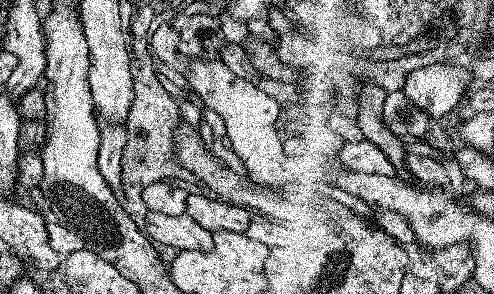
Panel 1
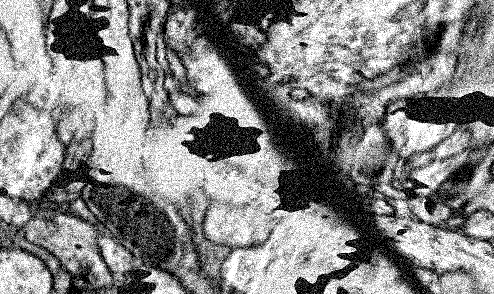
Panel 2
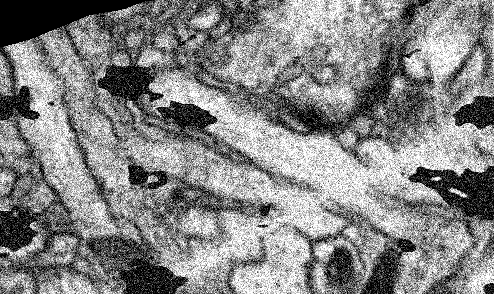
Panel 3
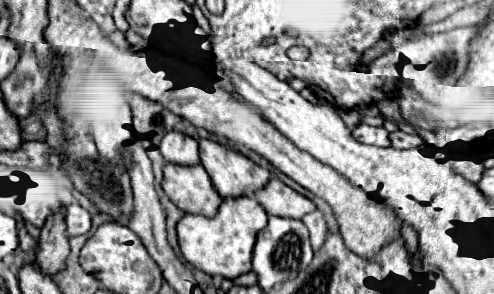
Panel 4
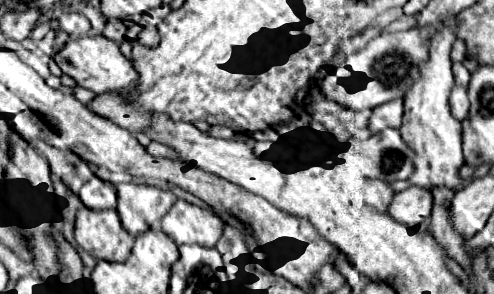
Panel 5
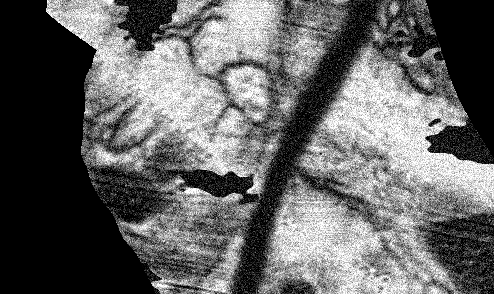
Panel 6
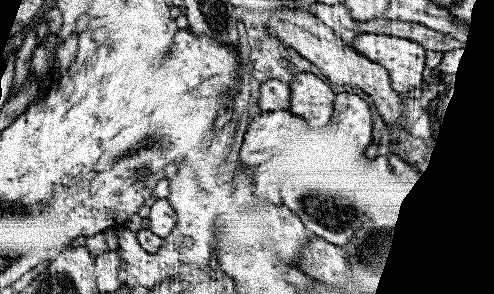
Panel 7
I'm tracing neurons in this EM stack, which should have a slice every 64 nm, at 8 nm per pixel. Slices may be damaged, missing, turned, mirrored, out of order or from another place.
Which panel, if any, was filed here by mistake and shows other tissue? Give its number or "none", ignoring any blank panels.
none

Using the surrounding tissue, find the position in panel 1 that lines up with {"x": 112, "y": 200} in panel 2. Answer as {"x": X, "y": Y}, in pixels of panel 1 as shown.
{"x": 68, "y": 196}

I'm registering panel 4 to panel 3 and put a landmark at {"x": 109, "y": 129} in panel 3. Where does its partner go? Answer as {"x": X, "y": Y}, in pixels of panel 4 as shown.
{"x": 84, "y": 31}

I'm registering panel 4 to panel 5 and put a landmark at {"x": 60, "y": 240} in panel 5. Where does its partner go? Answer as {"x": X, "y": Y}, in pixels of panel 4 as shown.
{"x": 149, "y": 190}

